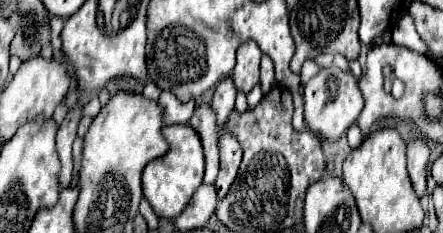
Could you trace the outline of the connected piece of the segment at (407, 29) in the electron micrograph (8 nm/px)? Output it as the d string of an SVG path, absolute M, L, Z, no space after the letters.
M404 16L404 18L400 18L400 22L396 22L396 26L392 30L392 42L396 46L404 46L404 48L410 48L416 52L426 52L426 46L420 40L410 16Z

